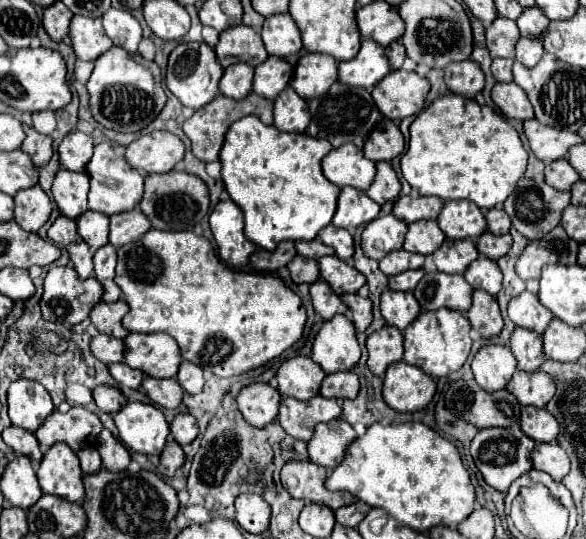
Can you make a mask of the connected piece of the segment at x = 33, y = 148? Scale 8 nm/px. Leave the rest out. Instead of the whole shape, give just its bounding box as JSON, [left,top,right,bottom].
[20,125,54,167]

